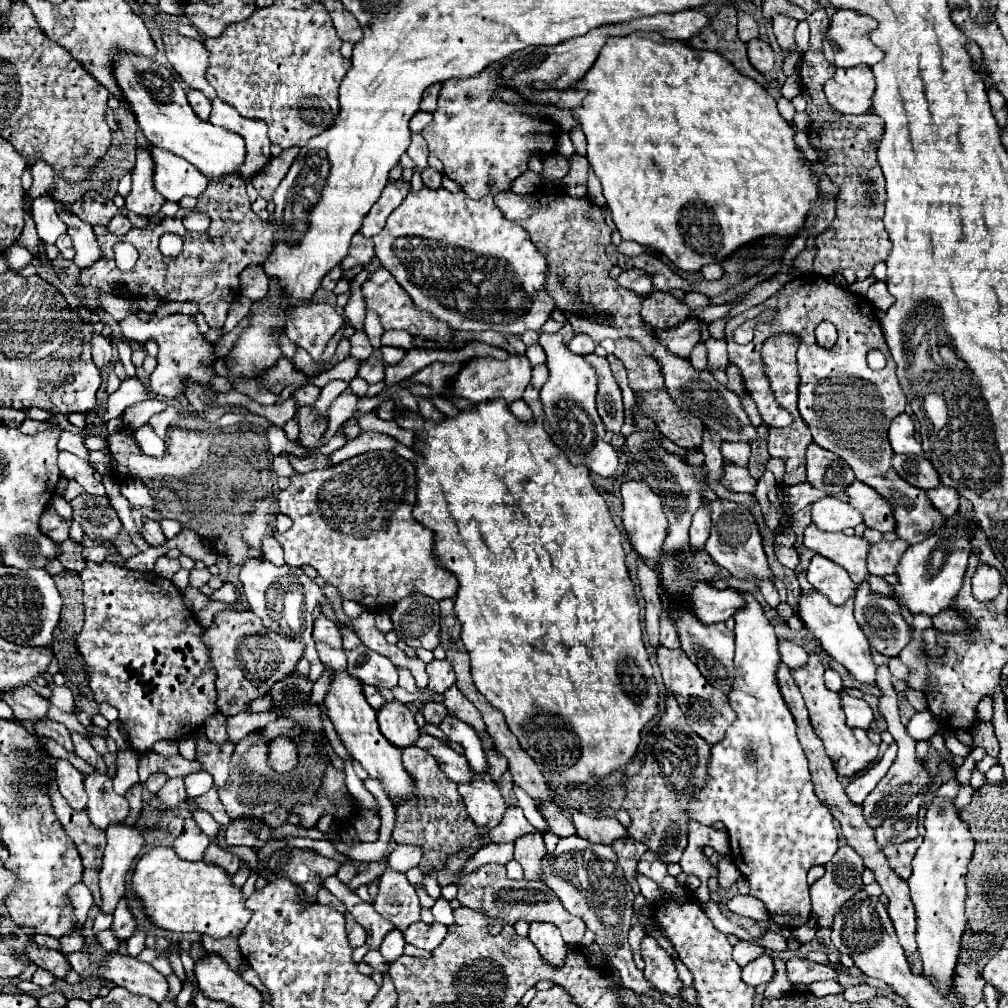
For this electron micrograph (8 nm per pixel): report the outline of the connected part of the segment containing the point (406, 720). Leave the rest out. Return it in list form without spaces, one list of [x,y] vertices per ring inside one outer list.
[[[400,700],[386,702],[378,710],[380,732],[396,746],[412,746],[418,738],[418,724],[414,722],[414,714]]]

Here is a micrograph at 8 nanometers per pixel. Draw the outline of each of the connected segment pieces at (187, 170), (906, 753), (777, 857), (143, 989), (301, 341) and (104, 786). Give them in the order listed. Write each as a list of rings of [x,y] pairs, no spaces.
[[[150,146],[150,156],[154,162],[154,188],[172,202],[178,202],[182,196],[198,198],[208,180],[200,170],[188,164],[184,158],[176,154],[168,154],[156,146]]]
[[[878,666],[876,684],[878,684],[878,688],[880,688],[880,692],[882,692],[882,696],[880,696],[880,706],[878,706],[878,708],[880,708],[880,712],[882,712],[886,724],[888,724],[888,732],[894,736],[894,740],[896,740],[898,746],[900,746],[898,756],[896,756],[894,764],[890,766],[888,774],[878,782],[878,786],[868,794],[868,798],[866,798],[864,804],[862,804],[866,820],[870,820],[870,814],[868,814],[868,812],[876,806],[878,812],[880,812],[878,818],[880,818],[880,824],[882,824],[884,818],[896,816],[896,812],[898,812],[900,808],[904,808],[904,806],[910,802],[912,796],[916,796],[916,794],[926,794],[926,792],[932,788],[934,776],[932,776],[932,772],[930,772],[930,766],[928,766],[922,758],[918,758],[918,754],[916,754],[916,740],[912,740],[912,738],[906,734],[904,724],[900,722],[898,694],[896,694],[896,690],[894,690],[894,686],[892,686],[892,674],[890,674],[890,670],[888,670],[886,666]]]
[[[750,592],[740,594],[744,596],[744,606],[734,612],[736,682],[728,694],[730,706],[736,712],[736,722],[728,728],[726,738],[712,746],[708,764],[710,780],[700,790],[698,802],[690,804],[690,814],[692,820],[706,826],[712,826],[718,820],[726,824],[732,848],[730,856],[742,876],[748,878],[750,896],[760,898],[766,904],[774,922],[784,928],[796,928],[802,926],[810,914],[806,874],[814,864],[828,864],[832,860],[838,850],[838,830],[832,812],[814,794],[808,760],[796,738],[796,724],[792,722],[792,714],[776,686],[776,666],[780,664],[780,652],[774,626],[768,622],[760,602]]]
[[[112,952],[112,956],[108,956],[100,964],[98,976],[104,976],[106,980],[130,990],[132,994],[148,996],[158,1004],[164,1002],[164,998],[170,992],[166,978],[160,972],[156,972],[150,964],[138,962],[136,958],[124,956],[120,952]]]
[[[310,304],[302,308],[290,308],[286,320],[288,338],[302,346],[312,360],[320,360],[328,340],[342,326],[344,318],[330,304]]]
[[[90,774],[84,780],[86,792],[88,792],[88,816],[90,822],[100,828],[106,830],[108,824],[116,822],[116,820],[124,820],[130,812],[128,802],[124,796],[118,796],[112,790],[112,778],[108,774]]]

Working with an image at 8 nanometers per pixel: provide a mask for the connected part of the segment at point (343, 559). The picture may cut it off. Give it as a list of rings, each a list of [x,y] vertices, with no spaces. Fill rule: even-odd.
[[[302,406],[296,412],[296,418],[300,422],[300,440],[302,440],[300,444],[312,450],[312,454],[306,458],[298,458],[294,454],[290,456],[290,464],[300,474],[292,476],[290,488],[282,490],[278,496],[280,512],[290,516],[294,522],[288,532],[284,534],[274,532],[274,538],[278,538],[278,542],[284,548],[286,564],[314,566],[328,584],[340,590],[344,600],[356,600],[368,606],[370,610],[382,610],[394,606],[400,598],[408,596],[408,592],[412,590],[420,590],[436,600],[454,598],[458,590],[458,578],[434,560],[434,534],[412,516],[412,508],[416,504],[416,488],[418,488],[416,466],[412,466],[410,460],[398,456],[396,452],[376,450],[376,452],[354,456],[338,466],[326,468],[328,456],[316,454],[316,448],[320,448],[320,436],[326,432],[326,420],[316,422],[310,406]]]

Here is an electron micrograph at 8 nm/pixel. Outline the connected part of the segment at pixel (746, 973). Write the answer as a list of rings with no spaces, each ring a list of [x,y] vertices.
[[[762,954],[760,958],[748,962],[742,968],[742,980],[750,986],[760,986],[760,984],[768,984],[774,978],[774,962],[768,954]]]

